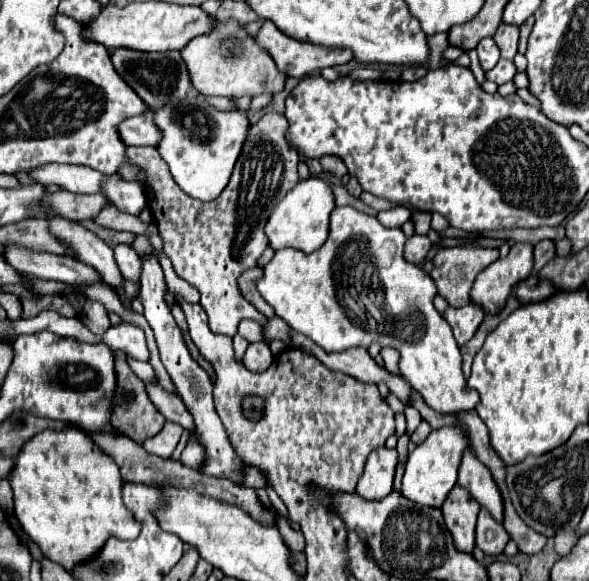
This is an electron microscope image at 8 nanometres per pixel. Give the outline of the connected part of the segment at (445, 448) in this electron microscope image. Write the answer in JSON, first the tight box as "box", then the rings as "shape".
{"box":[403,424,469,508],"shape":[[[455,424],[455,426],[443,426],[433,430],[425,442],[421,442],[411,454],[405,464],[403,474],[403,494],[423,506],[441,508],[443,500],[451,492],[451,488],[457,484],[457,470],[461,466],[461,452],[469,448],[469,436],[467,432]]]}

